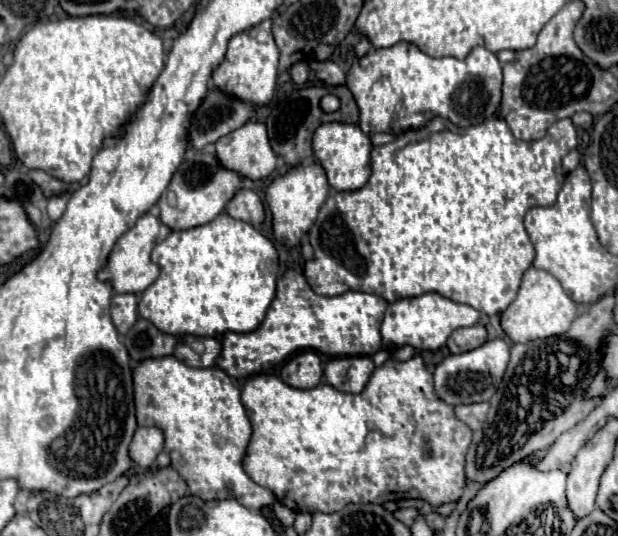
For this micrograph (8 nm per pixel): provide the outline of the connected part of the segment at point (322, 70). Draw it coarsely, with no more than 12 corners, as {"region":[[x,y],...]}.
{"region":[[310,61],[318,79],[344,85],[346,75],[332,61]]}

